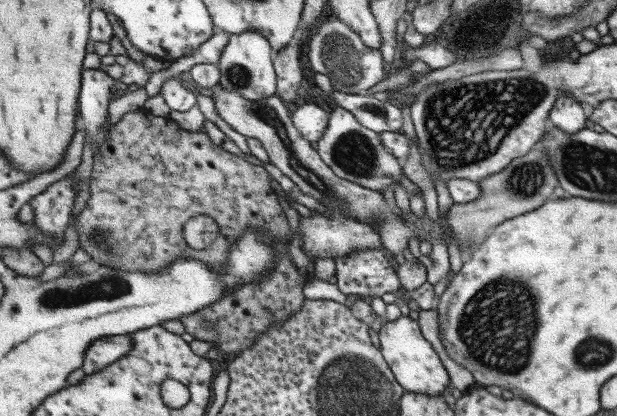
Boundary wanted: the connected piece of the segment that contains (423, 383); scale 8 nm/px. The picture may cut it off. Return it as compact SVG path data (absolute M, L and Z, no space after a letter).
M401 316L393 321L385 322L380 335L380 351L394 372L395 378L408 392L427 394L427 396L443 396L451 386L449 370L443 366L439 354L425 340L419 321Z

